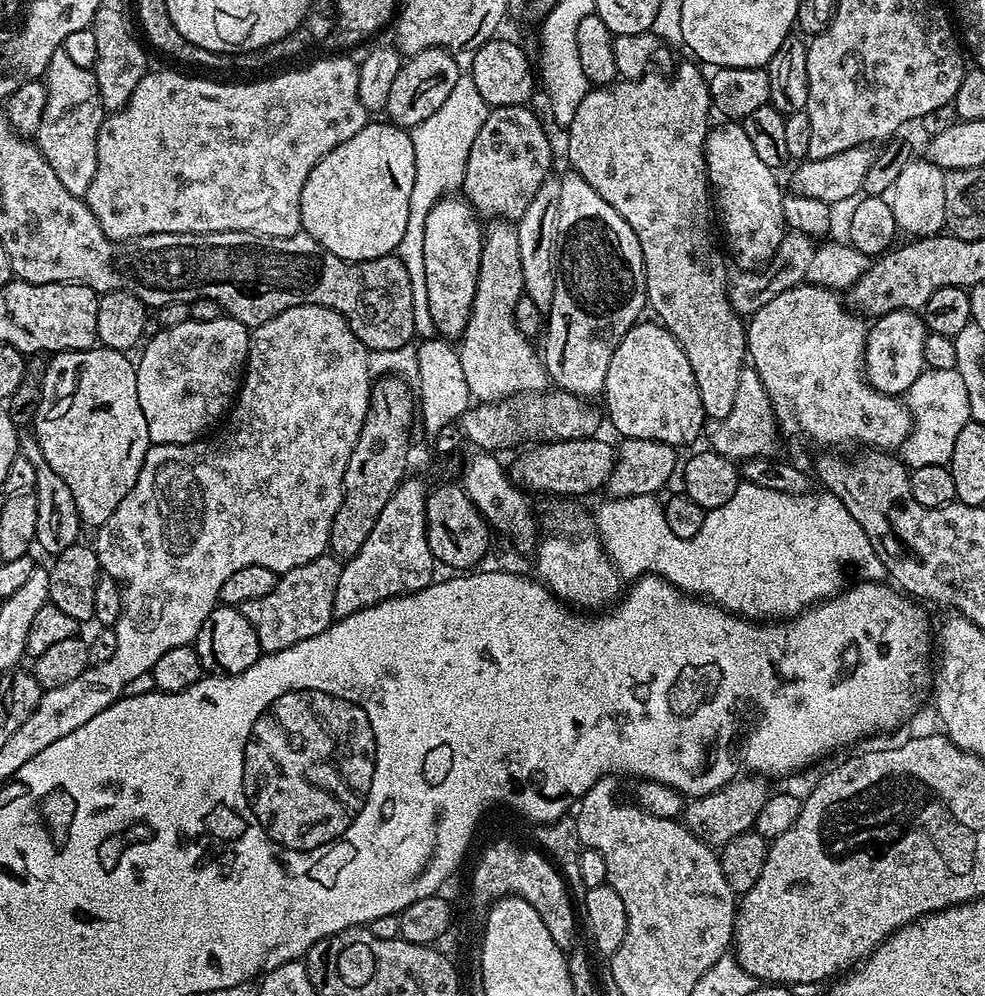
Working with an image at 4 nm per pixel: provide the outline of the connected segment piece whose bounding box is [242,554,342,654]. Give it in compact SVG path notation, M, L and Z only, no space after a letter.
M325 554L283 573L277 579L274 590L266 598L254 598L254 602L242 605L245 618L258 634L261 653L286 650L290 645L322 634L334 623L334 594L338 590L338 578L342 564L337 557Z

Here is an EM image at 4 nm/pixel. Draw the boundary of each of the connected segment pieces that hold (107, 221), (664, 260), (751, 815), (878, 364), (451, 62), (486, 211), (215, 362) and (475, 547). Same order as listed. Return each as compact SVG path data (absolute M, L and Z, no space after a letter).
M328 56L325 60L316 60L305 68L296 68L293 72L280 72L277 76L268 76L265 80L252 78L249 84L219 84L216 80L199 80L198 77L183 76L180 72L149 71L134 86L134 94L124 108L107 113L100 124L96 139L96 169L86 193L86 203L98 218L98 226L111 240L133 240L150 234L202 234L203 232L259 232L261 236L295 236L301 231L300 199L302 186L306 178L320 159L334 146L354 138L370 122L370 113L362 106L358 98L359 67L357 61L348 56Z
M692 63L692 64L680 64L680 65L678 65L678 66L677 66L677 68L676 68L676 73L674 73L674 74L673 74L673 76L659 76L659 74L658 74L658 73L656 73L656 72L655 72L655 70L649 70L649 71L647 71L647 72L645 72L645 73L644 73L644 75L642 75L642 76L639 76L639 77L638 77L638 78L637 78L637 79L636 79L636 80L626 80L626 79L621 79L621 80L620 80L620 81L619 81L619 82L613 82L613 83L611 83L611 84L606 84L606 85L603 85L603 86L596 86L596 87L593 87L593 88L592 88L592 89L591 89L591 91L589 91L589 92L588 92L588 93L587 93L587 94L586 94L586 96L585 96L585 98L583 98L583 100L582 100L582 104L581 104L581 105L580 105L580 106L578 106L578 110L577 110L577 113L576 113L576 114L574 114L574 118L573 118L573 122L572 122L572 124L570 124L570 125L569 125L569 126L568 126L568 127L567 127L567 128L566 128L566 133L568 133L568 160L569 160L569 162L570 162L570 163L572 163L572 164L569 164L569 165L570 165L570 168L571 168L571 171L573 171L573 172L577 172L577 173L578 173L578 174L582 174L582 178L586 178L586 182L590 182L590 186L594 186L594 190L598 190L598 194L602 194L602 198L606 198L606 202L610 202L610 206L614 206L614 210L618 210L618 214L622 214L622 218L626 218L626 222L630 222L630 230L634 230L634 234L638 234L638 242L639 242L639 243L640 243L640 245L641 245L641 246L642 246L642 258L643 258L643 259L644 259L644 273L645 273L645 274L646 274L646 294L647 294L647 295L648 295L648 302L647 302L647 307L648 307L648 308L649 308L649 309L651 309L651 311L652 311L652 308L653 308L653 310L654 310L654 311L656 311L656 316L655 316L655 319L656 319L656 320L657 320L657 321L659 321L659 323L661 323L661 324L663 324L663 325L664 325L664 327L665 327L665 328L667 328L667 329L668 329L668 332L669 332L669 333L670 333L670 335L671 335L671 336L675 336L675 338L676 338L676 340L677 340L677 341L678 341L678 342L679 342L679 344L680 344L680 345L681 345L681 346L682 346L682 350L683 350L683 351L684 351L684 353L685 353L685 354L686 354L686 362L690 362L690 370L694 370L694 382L698 382L698 398L702 398L702 410L703 410L703 411L704 411L704 414L705 414L705 417L707 417L707 419L708 419L708 420L721 420L721 419L722 419L722 418L726 418L726 414L730 414L730 410L731 410L731 409L732 409L732 407L733 407L733 406L734 406L734 398L735 398L735 396L737 396L737 395L738 395L738 378L742 378L742 370L743 370L743 369L744 369L744 367L746 367L746 357L747 357L747 355L748 355L748 333L747 333L747 331L746 331L746 324L745 324L745 321L744 321L744 320L743 320L743 319L742 319L742 317L741 317L741 315L740 315L740 313L739 313L739 312L736 312L736 311L735 311L735 310L734 310L734 309L733 309L733 308L732 308L732 302L731 302L731 300L729 300L729 298L728 298L728 290L729 290L729 287L730 287L730 275L729 275L729 276L728 276L728 268L727 268L727 266L726 266L726 265L724 265L724 256L725 256L725 253L724 253L724 252L723 252L723 251L722 251L722 248L721 248L721 252L722 252L722 253L720 253L720 248L719 248L719 246L718 246L718 245L716 245L716 232L715 232L715 230L714 230L714 229L712 229L712 216L713 216L713 220L714 220L714 204L713 204L713 201L712 201L712 200L711 200L711 199L710 199L710 185L709 185L709 183L708 183L708 167L707 167L707 166L706 166L706 158L705 158L705 157L704 157L704 147L705 147L705 146L706 146L706 138L707 138L707 137L708 137L708 134L709 134L709 131L710 131L710 123L709 123L709 124L708 124L708 115L710 115L710 114L711 114L711 115L713 115L713 112L714 112L714 109L713 109L713 106L712 106L712 95L710 95L710 93L709 93L709 92L708 92L708 81L707 81L707 79L706 79L706 76L705 76L705 73L703 73L703 74L702 74L702 73L700 73L700 72L699 72L699 70L700 70L700 71L701 71L701 69L700 69L700 68L699 68L699 67L697 67L697 65L696 65L696 64L695 64L695 63Z
M744 774L731 780L716 792L689 799L682 813L682 823L702 842L722 846L743 832L751 832L756 827L756 819L766 806L770 795L769 781L760 774Z
M894 310L885 316L875 317L874 323L869 327L868 341L864 347L864 375L868 377L868 383L888 396L903 397L910 390L910 386L914 386L914 382L918 382L920 375L926 371L924 351L928 333L923 315L916 310Z
M431 48L422 50L418 54L407 57L394 82L391 83L389 102L386 109L386 116L397 128L411 130L418 127L434 110L442 107L442 102L454 90L454 85L462 74L460 64L455 60L453 53L446 48Z
M523 104L492 108L484 117L478 138L474 138L474 146L470 146L462 196L481 217L520 220L534 194L549 179L552 144L543 122L530 109Z
M222 314L210 322L185 319L183 323L158 333L152 341L149 339L136 364L138 406L142 406L142 414L146 414L146 430L152 444L193 444L201 439L204 431L231 409L248 363L250 329L242 322Z
M459 483L440 484L433 487L426 502L426 534L430 554L437 565L444 564L448 570L472 570L488 552L492 544L493 529L484 515L474 506L472 499L464 492Z

